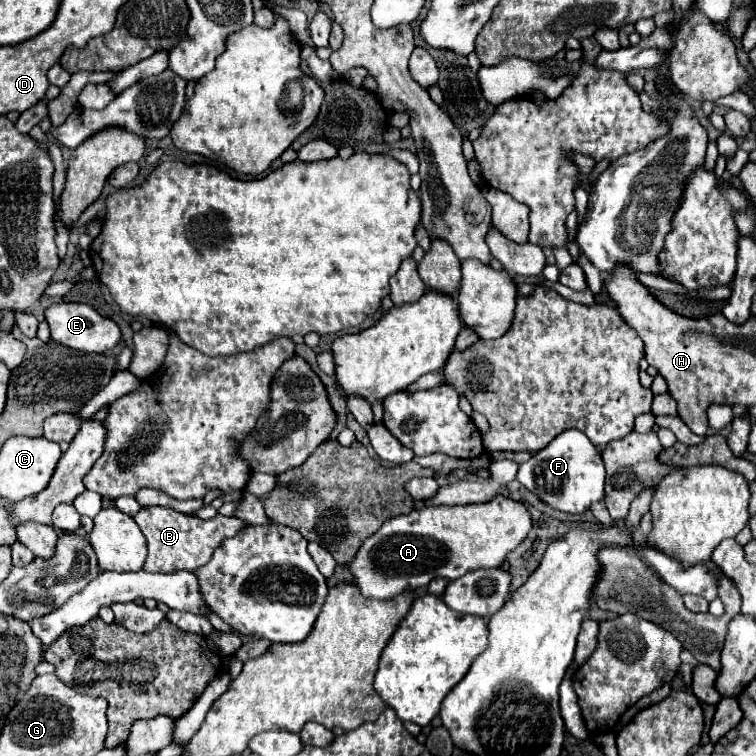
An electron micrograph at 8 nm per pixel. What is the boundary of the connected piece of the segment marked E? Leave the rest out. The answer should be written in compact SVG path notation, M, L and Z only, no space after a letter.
M54 303L46 309L46 321L50 325L50 335L56 343L72 347L76 351L84 351L84 353L104 353L108 349L112 349L118 341L120 341L120 329L118 325L108 319L102 317L96 309L92 309L90 305L84 303Z

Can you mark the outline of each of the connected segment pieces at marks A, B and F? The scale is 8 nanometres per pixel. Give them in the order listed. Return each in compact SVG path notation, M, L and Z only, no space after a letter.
M496 495L488 503L464 507L418 507L408 515L388 519L364 545L350 571L364 597L392 599L404 589L426 591L434 577L458 579L470 569L496 569L530 533L532 517L528 509L506 495Z
M144 507L134 521L142 525L142 533L148 541L148 557L144 563L144 571L148 573L172 573L176 569L194 571L210 561L214 549L222 543L222 539L236 535L246 523L236 517L216 515L214 519L202 521L186 513L178 513L166 507Z
M568 429L532 455L530 461L522 463L516 479L550 507L566 513L584 513L592 503L604 499L604 475L604 461L590 439L578 429Z

